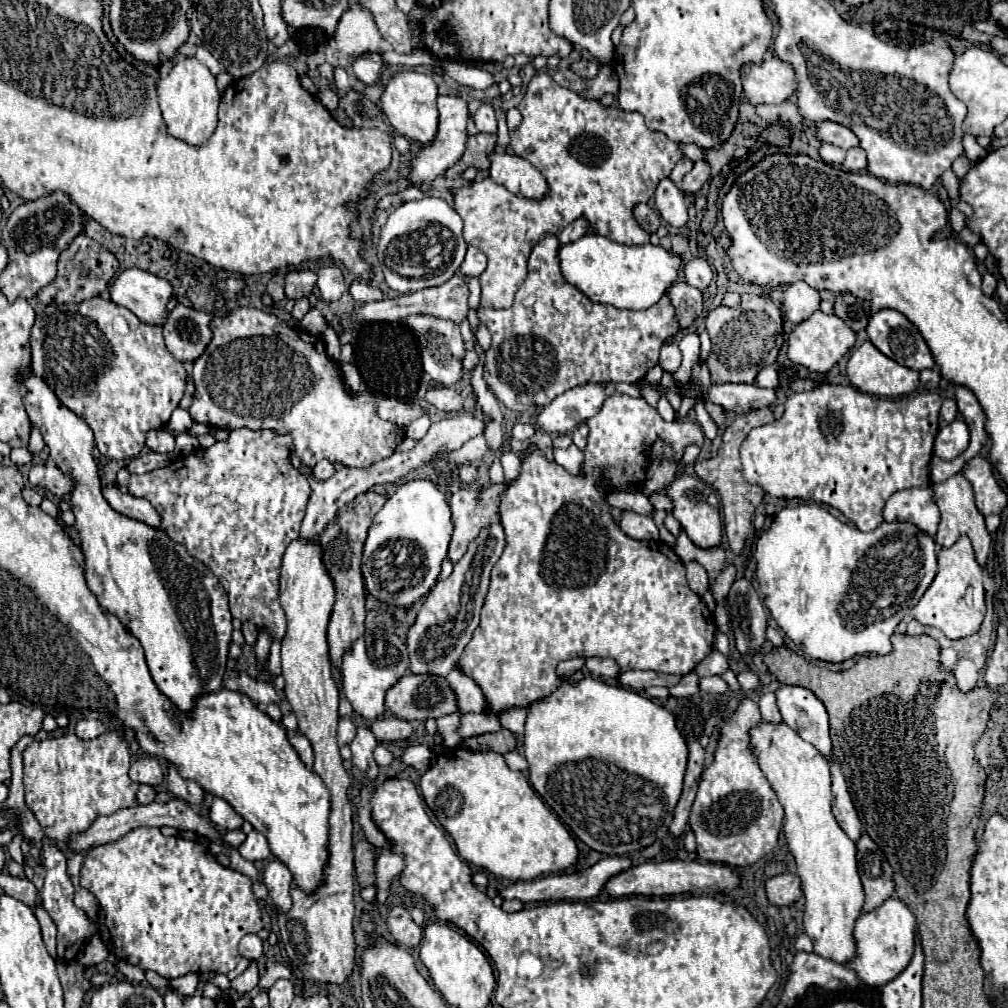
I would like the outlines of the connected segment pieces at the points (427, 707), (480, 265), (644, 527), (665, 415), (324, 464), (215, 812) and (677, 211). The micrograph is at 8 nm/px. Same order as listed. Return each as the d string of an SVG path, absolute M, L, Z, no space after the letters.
M407 672L389 692L387 692L387 708L391 714L403 720L423 720L423 718L439 718L445 714L459 712L457 698L453 688L447 690L447 678L435 674L411 674Z
M469 246L467 254L465 254L465 260L461 264L461 274L465 274L467 278L469 276L479 276L485 268L487 268L487 256L479 248Z
M623 512L619 528L635 540L659 540L659 530L653 518L643 518L635 512Z
M661 396L659 404L657 404L657 412L661 414L663 420L675 420L675 410L673 410L673 406L669 404L669 400L665 396Z
M319 460L313 468L313 476L319 478L319 480L325 480L325 478L331 478L331 474L335 474L335 468L333 468L333 462L331 460Z
M215 798L213 804L211 804L211 810L209 810L209 818L211 822L221 828L221 830L237 830L241 828L241 824L245 822L223 798Z
M659 180L655 188L655 206L665 222L671 226L685 226L687 222L687 204L683 192L669 180Z

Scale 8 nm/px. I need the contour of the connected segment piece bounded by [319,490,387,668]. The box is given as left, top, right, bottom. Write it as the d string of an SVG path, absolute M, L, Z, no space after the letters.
M371 490L365 494L359 494L353 502L349 502L339 512L337 522L333 520L319 536L319 540L323 542L323 562L327 566L327 572L335 580L335 588L337 588L337 602L329 620L329 634L327 634L329 656L335 668L341 668L343 654L365 632L365 624L363 624L365 622L365 588L363 588L363 574L361 574L361 556L363 556L363 544L365 544L371 520L383 508L385 498L387 498L385 494L377 494Z

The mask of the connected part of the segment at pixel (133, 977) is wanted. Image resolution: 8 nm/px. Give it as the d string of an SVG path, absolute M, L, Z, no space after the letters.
M121 960L117 968L119 968L119 972L125 974L125 978L127 978L129 982L145 982L145 972L143 972L139 966L133 966L133 964Z

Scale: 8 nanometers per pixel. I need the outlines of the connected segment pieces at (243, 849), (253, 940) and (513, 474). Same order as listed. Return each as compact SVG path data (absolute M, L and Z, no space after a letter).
M251 830L247 834L247 840L239 846L239 854L247 860L253 860L253 862L259 862L259 860L265 860L271 856L271 850L269 850L269 844L267 844L267 838L257 832L257 830Z
M247 934L241 942L239 942L239 954L245 958L259 958L263 954L263 942L259 936L255 934Z
M503 452L501 454L501 464L503 464L503 470L505 470L505 482L513 482L521 472L519 456L515 452Z

